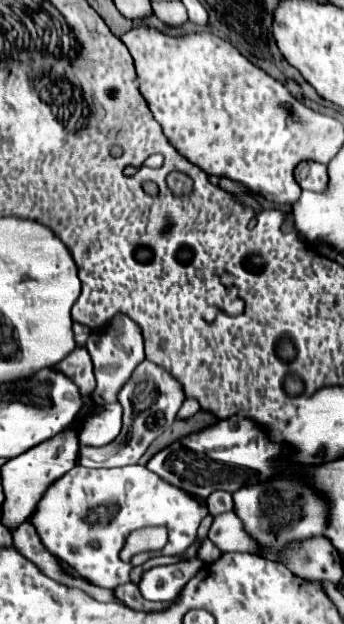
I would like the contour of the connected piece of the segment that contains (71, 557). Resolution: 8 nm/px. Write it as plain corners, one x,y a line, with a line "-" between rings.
76,465
72,471
68,471
60,481
54,481
48,487
48,493
44,493
44,499
36,505
36,511
30,517
30,523
36,527
36,533
40,535
42,545
60,561
68,563
74,571
78,571
80,577
90,581
92,585
114,589
122,583
128,583
130,569
134,565
142,565
148,561
154,553
144,551
132,557
130,563
122,563
120,551
126,543
126,537
142,527
150,525
164,525
168,527
168,543
164,549
156,551
156,555
176,555
186,551
194,539
200,521
208,515
208,507
204,501
188,495
186,491
164,483
164,479
156,477
152,471
148,471
144,465
128,465
120,469
86,469
82,465

